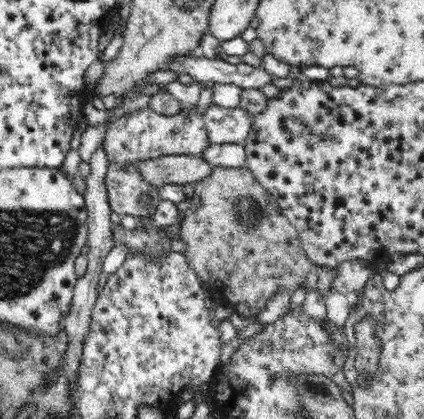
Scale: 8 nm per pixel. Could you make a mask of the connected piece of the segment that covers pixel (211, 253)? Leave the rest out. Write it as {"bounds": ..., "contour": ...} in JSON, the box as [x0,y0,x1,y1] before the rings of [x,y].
{"bounds":[180,167,337,314],"contour":[[[212,167],[208,178],[193,185],[194,194],[184,211],[180,239],[186,242],[184,256],[206,283],[209,294],[217,299],[226,297],[234,304],[244,301],[256,314],[268,304],[276,291],[290,291],[292,294],[299,286],[305,285],[308,291],[317,290],[324,297],[331,289],[337,273],[336,267],[322,267],[308,260],[296,227],[284,217],[276,199],[262,187],[248,167]]]}

